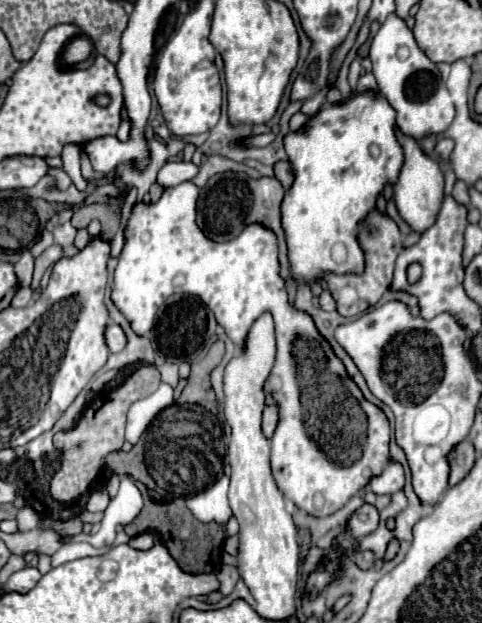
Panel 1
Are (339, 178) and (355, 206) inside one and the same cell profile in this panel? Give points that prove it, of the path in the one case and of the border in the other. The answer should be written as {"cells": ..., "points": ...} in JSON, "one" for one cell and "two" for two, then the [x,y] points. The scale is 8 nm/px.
{"cells":"one","points":[[343,192],[355,198]]}

